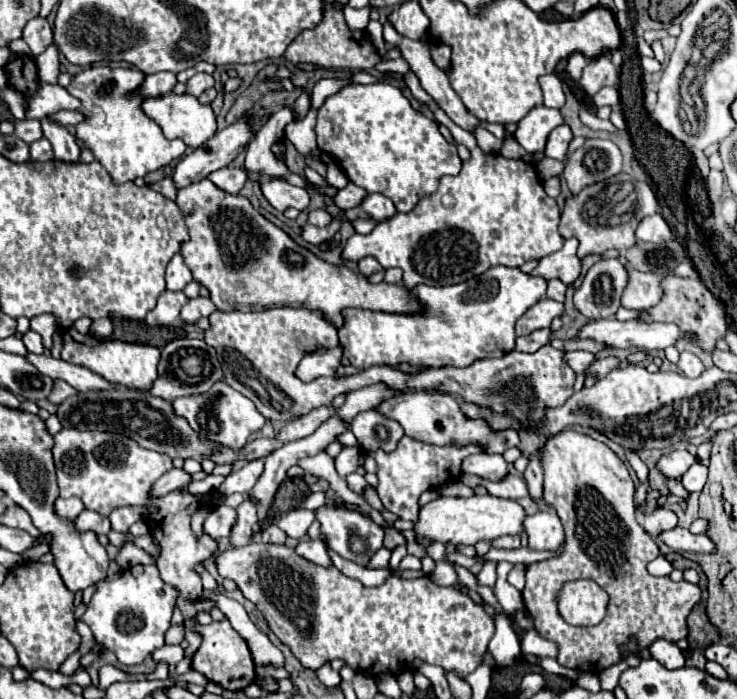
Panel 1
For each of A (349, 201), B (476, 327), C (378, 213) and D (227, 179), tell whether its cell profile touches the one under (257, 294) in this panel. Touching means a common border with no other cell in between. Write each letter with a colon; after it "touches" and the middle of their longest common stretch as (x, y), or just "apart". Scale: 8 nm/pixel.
A: apart
B: touches (384, 311)
C: apart
D: touches (219, 187)

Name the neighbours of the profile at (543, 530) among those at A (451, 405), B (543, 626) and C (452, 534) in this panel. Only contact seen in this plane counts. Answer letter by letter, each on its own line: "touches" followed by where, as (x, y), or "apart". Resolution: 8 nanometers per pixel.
A: apart
B: touches (561, 525)
C: touches (522, 525)

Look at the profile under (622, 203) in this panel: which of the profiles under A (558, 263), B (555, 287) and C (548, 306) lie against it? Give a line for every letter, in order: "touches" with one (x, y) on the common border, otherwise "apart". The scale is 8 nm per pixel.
A: touches (577, 246)
B: apart
C: apart

